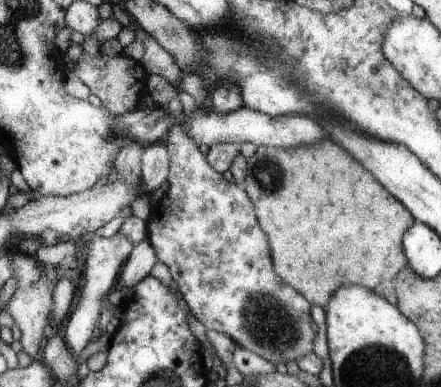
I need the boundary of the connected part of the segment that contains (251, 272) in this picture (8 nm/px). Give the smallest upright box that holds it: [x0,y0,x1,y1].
[148,124,316,366]

